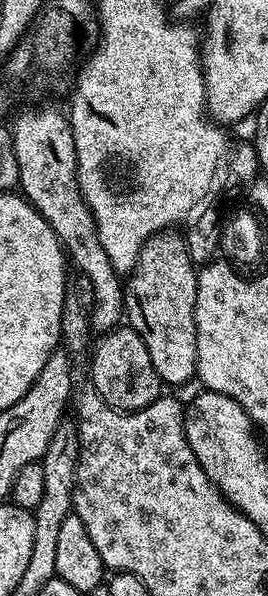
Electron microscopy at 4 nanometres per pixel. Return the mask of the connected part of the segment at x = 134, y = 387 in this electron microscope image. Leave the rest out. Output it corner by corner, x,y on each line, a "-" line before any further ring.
122,323
117,329
101,334
97,340
94,358
90,361
93,392
99,393
104,403
124,413
135,413
137,409
151,405
163,392
164,383
156,375
152,359
148,359
148,347
144,347
144,339
140,339
140,335
129,324

